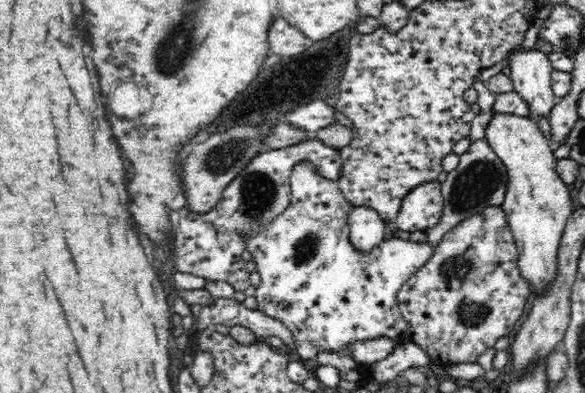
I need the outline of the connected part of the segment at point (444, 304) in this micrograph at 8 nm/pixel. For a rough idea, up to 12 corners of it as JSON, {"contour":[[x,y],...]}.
{"contour":[[501,206],[399,289],[406,338],[477,363],[531,298]]}

